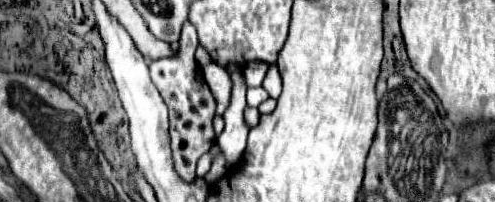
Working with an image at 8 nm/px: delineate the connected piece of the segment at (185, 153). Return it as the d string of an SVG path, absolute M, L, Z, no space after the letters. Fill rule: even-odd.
M189 20L183 24L179 44L181 46L177 56L165 58L165 64L149 64L149 72L161 98L169 106L169 120L171 120L169 134L171 134L175 170L183 180L193 182L197 160L215 144L215 132L213 132L215 100L201 76L201 66L193 58L197 48L197 30L193 28L193 24L189 24Z

